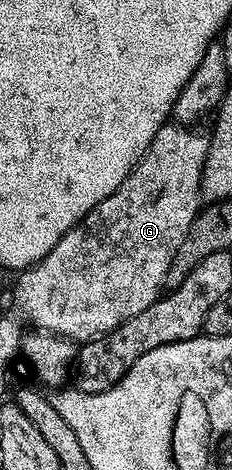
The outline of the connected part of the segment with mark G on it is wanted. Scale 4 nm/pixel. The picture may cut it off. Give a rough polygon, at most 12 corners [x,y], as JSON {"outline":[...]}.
{"outline":[[167,122],[17,276],[81,345],[144,313],[200,210],[210,135]]}

